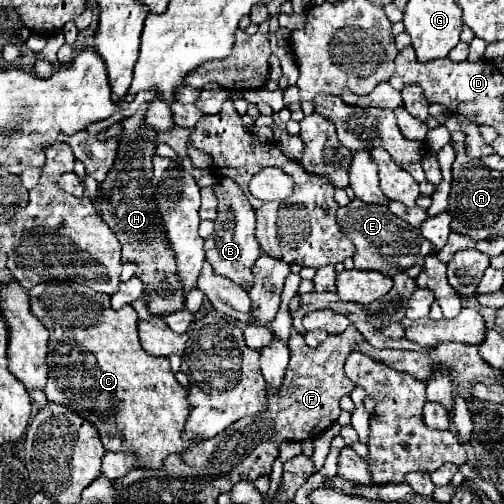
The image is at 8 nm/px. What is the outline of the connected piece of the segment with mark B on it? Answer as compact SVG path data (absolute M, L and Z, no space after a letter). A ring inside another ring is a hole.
M217 178L217 182L213 184L213 190L219 198L219 214L217 214L217 220L215 220L213 234L205 240L207 260L211 262L211 266L215 268L217 274L221 274L221 276L233 280L237 286L249 290L251 284L253 284L251 268L253 268L255 260L261 256L259 242L253 234L255 232L253 208L249 206L247 196L229 178Z

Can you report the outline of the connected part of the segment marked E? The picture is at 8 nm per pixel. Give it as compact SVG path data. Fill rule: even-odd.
M353 202L359 206L345 206L337 210L337 222L341 228L349 230L349 238L355 244L355 268L359 270L377 270L387 276L395 276L399 272L417 278L421 272L423 260L427 254L433 254L433 244L421 236L419 228L413 228L405 220L397 218L387 206L381 204L365 204Z

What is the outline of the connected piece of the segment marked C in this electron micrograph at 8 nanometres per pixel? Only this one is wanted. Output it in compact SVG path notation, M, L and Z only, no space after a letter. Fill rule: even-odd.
M69 280L41 282L29 290L29 298L31 312L49 330L49 382L43 390L49 402L69 406L79 416L85 416L85 420L99 430L99 438L109 452L137 452L139 468L161 468L169 454L181 454L193 448L193 444L181 438L183 426L191 412L187 390L173 376L167 358L151 356L141 348L137 336L137 314L133 306L113 310L109 304L109 294L95 292L85 284L75 284Z

